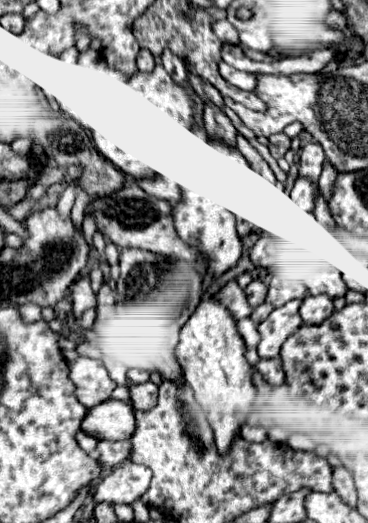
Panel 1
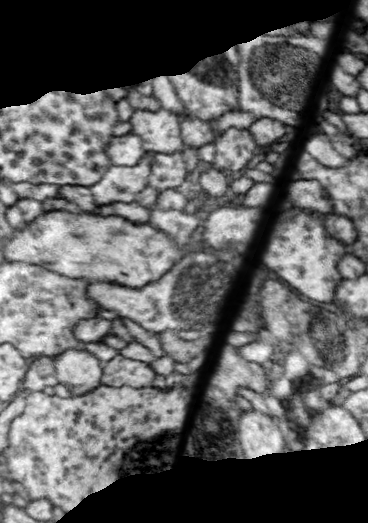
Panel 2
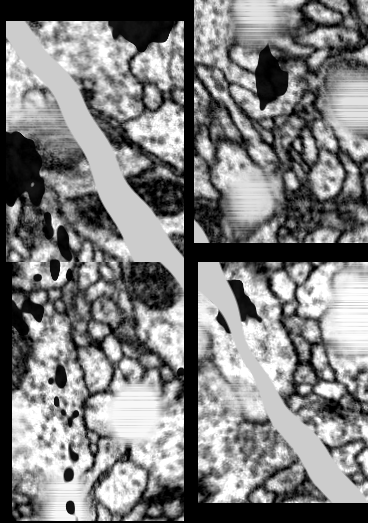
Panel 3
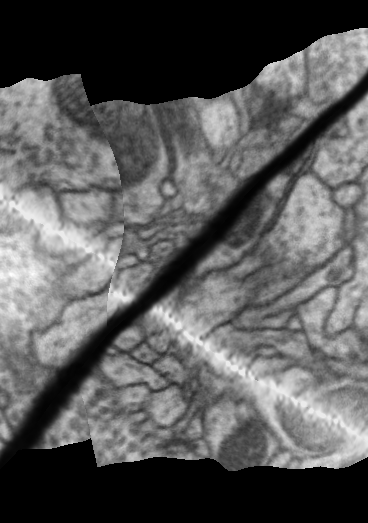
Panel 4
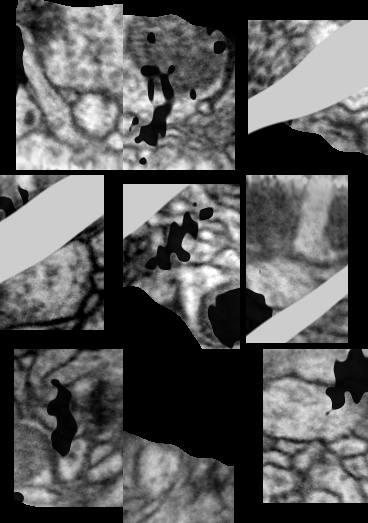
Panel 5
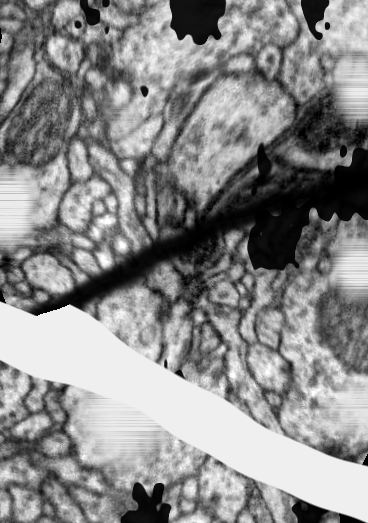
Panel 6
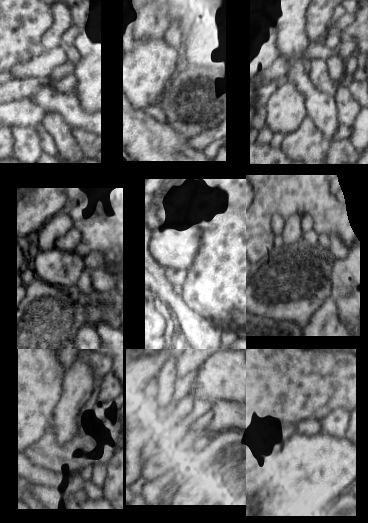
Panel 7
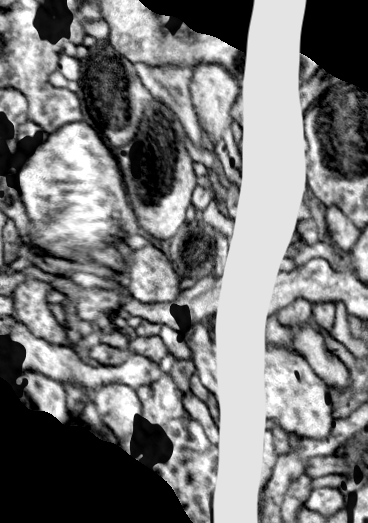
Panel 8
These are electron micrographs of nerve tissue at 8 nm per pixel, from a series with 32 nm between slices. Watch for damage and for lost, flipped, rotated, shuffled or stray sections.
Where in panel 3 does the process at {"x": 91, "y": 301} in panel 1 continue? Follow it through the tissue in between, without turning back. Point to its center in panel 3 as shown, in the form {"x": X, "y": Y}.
{"x": 87, "y": 274}

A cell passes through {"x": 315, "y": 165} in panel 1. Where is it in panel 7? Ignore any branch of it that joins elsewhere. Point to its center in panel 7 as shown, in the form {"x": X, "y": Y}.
{"x": 88, "y": 345}

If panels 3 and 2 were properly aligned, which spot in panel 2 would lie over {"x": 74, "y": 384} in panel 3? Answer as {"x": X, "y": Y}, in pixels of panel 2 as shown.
{"x": 115, "y": 399}

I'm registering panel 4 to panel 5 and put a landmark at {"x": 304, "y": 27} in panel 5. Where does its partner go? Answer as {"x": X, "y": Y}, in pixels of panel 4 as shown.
{"x": 136, "y": 405}

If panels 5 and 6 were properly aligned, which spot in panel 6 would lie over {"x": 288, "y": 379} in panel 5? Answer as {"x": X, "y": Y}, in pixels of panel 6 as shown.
{"x": 158, "y": 351}

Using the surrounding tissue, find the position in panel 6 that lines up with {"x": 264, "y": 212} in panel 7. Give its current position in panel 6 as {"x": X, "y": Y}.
{"x": 310, "y": 48}

